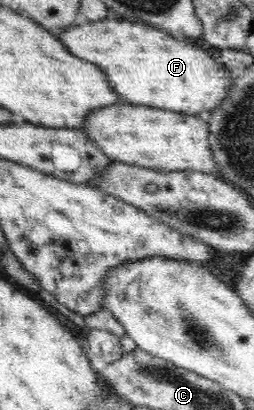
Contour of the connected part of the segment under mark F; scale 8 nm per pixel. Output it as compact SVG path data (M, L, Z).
M122 18L102 19L67 26L58 38L75 57L94 63L106 75L120 99L135 105L196 115L223 103L234 80L222 63L210 57L194 41L175 39L143 23Z

